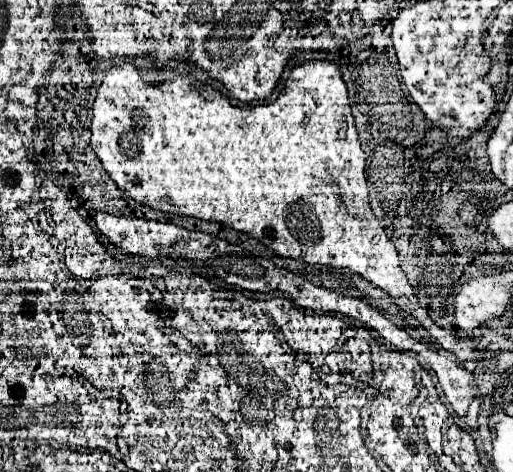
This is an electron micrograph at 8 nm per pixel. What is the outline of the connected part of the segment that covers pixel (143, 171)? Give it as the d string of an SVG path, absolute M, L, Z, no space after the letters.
M307 60L303 64L297 64L291 68L291 74L287 82L283 84L283 90L279 98L271 104L259 104L259 106L233 106L227 96L223 96L219 90L213 86L199 82L195 76L175 76L173 80L153 84L143 80L143 68L139 66L113 66L105 70L105 78L99 86L99 94L93 102L93 124L91 124L91 142L93 142L93 152L101 160L103 168L107 170L109 178L117 182L119 188L123 188L129 196L133 196L137 202L145 202L157 210L179 214L179 216L193 216L201 220L215 220L215 222L225 222L233 226L235 230L247 232L261 240L265 246L273 248L279 256L303 260L309 264L325 264L325 266L337 266L337 268L347 268L355 274L361 274L365 280L371 284L387 290L393 298L399 298L397 304L403 306L405 310L413 308L417 304L417 296L413 292L413 286L407 280L407 274L401 268L399 252L385 234L385 228L381 226L379 218L375 216L371 202L369 202L369 182L367 182L367 158L359 140L359 132L355 128L355 120L351 114L351 104L349 104L349 92L347 84L343 84L341 76L341 62L325 62L325 60Z

